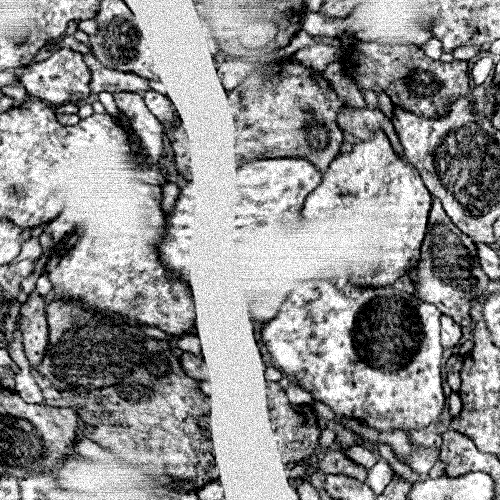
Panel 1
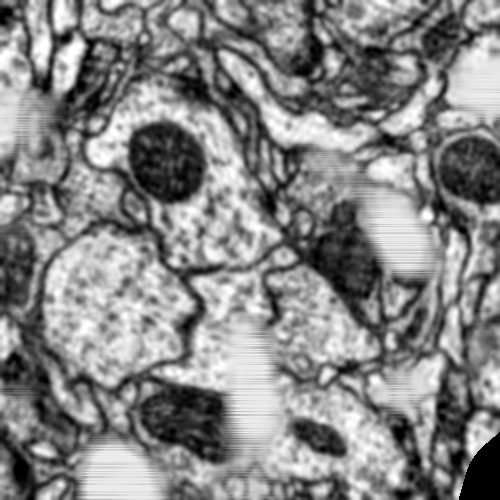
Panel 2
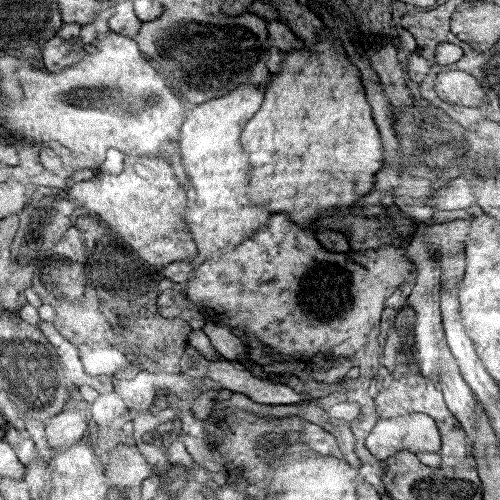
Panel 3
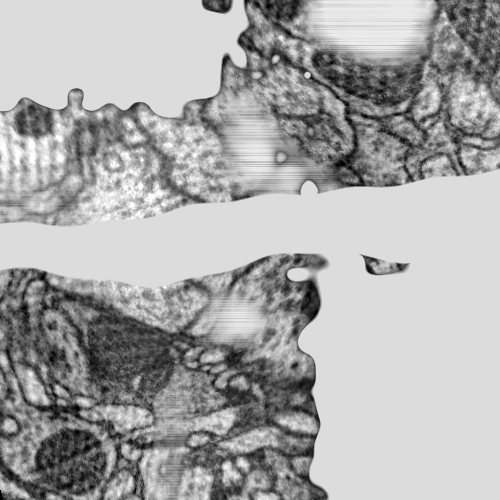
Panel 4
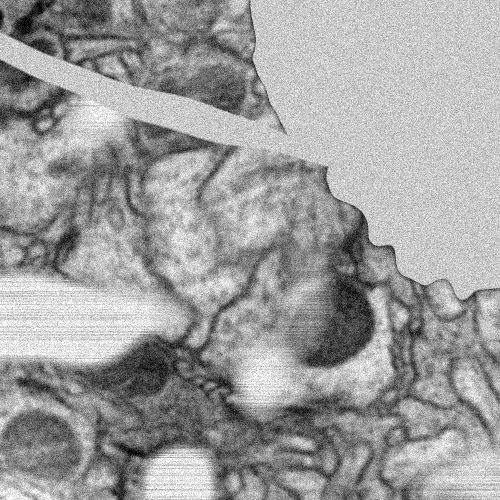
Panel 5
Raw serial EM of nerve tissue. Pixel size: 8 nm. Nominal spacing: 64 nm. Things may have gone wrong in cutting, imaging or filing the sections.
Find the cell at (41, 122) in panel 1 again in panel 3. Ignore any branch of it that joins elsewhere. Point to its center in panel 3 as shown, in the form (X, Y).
(113, 100)

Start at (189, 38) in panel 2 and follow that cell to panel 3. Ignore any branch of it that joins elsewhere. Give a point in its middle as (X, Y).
(347, 410)

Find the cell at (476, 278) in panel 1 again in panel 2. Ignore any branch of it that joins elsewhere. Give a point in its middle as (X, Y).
(89, 194)

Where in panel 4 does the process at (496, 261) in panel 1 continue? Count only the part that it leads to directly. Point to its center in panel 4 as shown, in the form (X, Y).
(402, 127)

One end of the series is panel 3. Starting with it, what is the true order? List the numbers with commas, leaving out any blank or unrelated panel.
3, 2, 4, 5, 1

